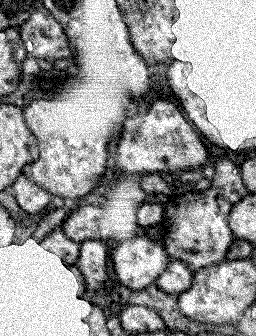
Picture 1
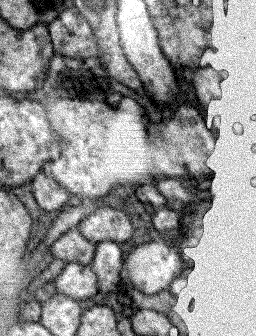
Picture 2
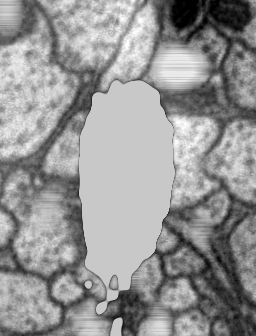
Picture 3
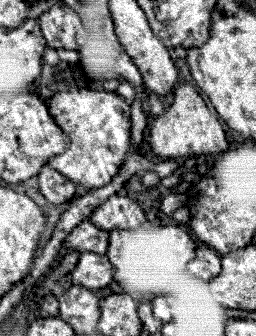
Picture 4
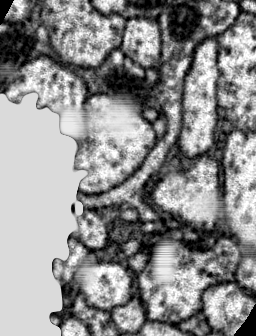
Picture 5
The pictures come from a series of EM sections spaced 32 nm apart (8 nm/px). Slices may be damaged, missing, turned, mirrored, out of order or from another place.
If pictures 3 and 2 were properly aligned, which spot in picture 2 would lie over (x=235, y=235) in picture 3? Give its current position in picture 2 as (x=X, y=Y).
(x=25, y=217)

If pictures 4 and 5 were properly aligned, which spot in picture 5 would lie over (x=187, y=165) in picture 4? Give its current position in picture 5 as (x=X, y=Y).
(x=168, y=224)

